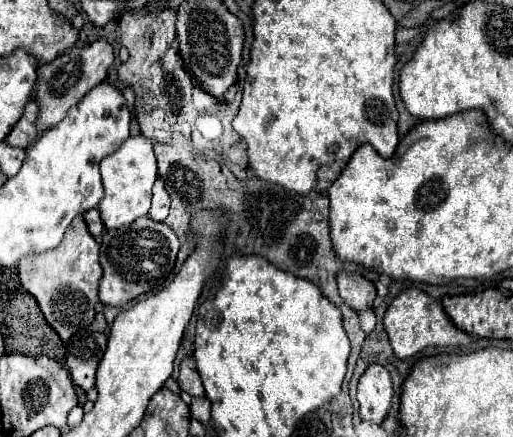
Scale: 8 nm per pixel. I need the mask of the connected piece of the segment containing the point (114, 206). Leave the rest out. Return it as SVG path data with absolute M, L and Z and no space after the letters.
M142 135L126 139L116 151L112 151L100 161L100 173L102 173L102 183L104 183L104 199L98 205L98 209L102 207L104 227L118 229L122 225L134 223L138 217L148 215L150 199L152 199L152 185L158 179L156 157L154 157L150 139Z

